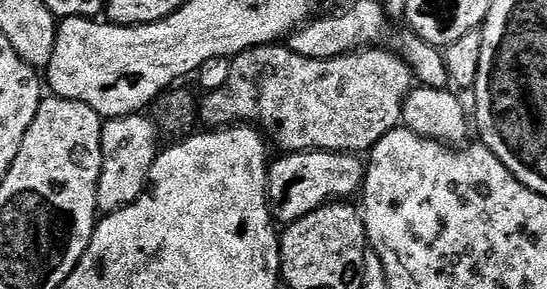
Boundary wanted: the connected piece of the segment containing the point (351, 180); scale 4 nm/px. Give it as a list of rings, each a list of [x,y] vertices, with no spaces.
[[[291,152],[279,155],[279,160],[273,161],[268,172],[266,194],[273,219],[279,225],[294,224],[300,218],[304,218],[319,205],[337,201],[339,198],[350,198],[350,195],[361,189],[364,179],[364,164],[357,155],[345,152]]]

